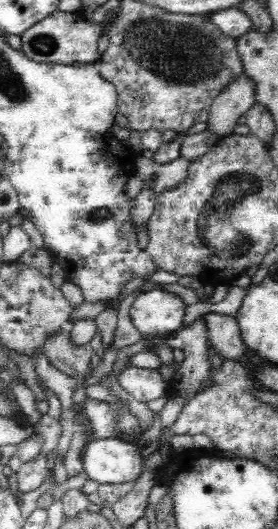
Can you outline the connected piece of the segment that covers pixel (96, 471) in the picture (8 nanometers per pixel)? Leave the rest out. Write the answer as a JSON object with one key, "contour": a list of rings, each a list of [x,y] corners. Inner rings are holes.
{"contour":[[[120,439],[90,440],[81,452],[87,479],[114,485],[137,479],[143,455],[137,445]]]}

